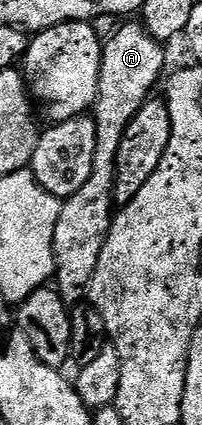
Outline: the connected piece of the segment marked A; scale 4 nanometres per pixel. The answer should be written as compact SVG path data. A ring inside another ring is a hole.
M132 21L121 22L115 33L103 40L100 49L98 93L94 110L91 112L98 133L98 145L94 145L94 169L90 169L86 185L82 185L78 193L63 200L58 223L54 228L54 283L60 296L69 305L81 302L91 288L98 261L102 257L102 245L106 245L106 237L112 228L116 203L116 162L122 137L130 121L134 121L138 109L142 109L142 105L146 105L146 101L153 98L155 91L152 90L155 89L156 82L158 87L165 74L165 44L158 42L150 34L143 22L128 22Z

